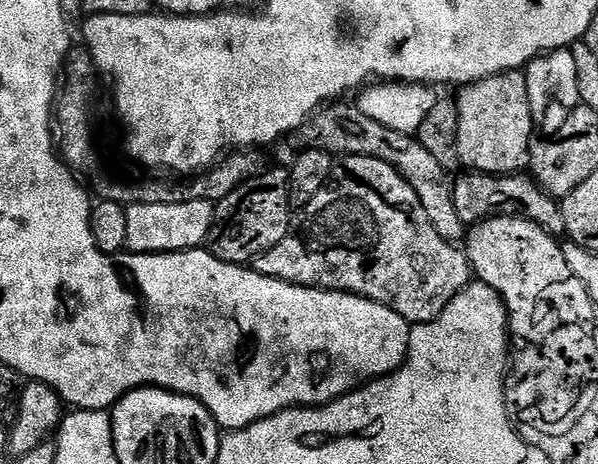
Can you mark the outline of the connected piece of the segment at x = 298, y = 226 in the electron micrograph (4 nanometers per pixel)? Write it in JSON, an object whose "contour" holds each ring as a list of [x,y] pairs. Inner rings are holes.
{"contour":[[[347,156],[338,159],[333,165],[333,172],[329,176],[329,181],[323,186],[323,190],[319,190],[319,194],[315,194],[315,198],[311,198],[311,202],[307,202],[307,206],[292,217],[289,233],[283,238],[283,242],[279,242],[279,246],[271,246],[271,250],[258,256],[256,260],[252,261],[251,267],[253,271],[269,278],[279,278],[299,286],[326,288],[329,292],[353,292],[357,296],[365,296],[369,300],[374,300],[395,310],[395,314],[408,320],[410,325],[429,324],[435,318],[439,318],[439,314],[443,314],[443,310],[451,302],[451,298],[455,298],[455,294],[459,294],[471,282],[469,257],[456,243],[442,238],[439,230],[435,230],[435,226],[431,226],[431,218],[427,218],[427,210],[423,210],[423,202],[419,202],[417,191],[387,162],[370,156]]]}

